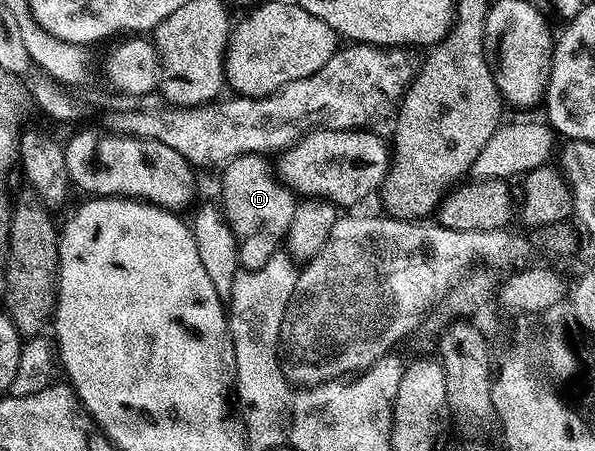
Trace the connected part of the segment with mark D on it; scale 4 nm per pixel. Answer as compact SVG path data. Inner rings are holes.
M247 154L234 157L221 169L223 186L219 189L218 200L221 202L224 219L229 223L233 235L239 238L239 263L247 271L265 267L272 255L280 252L289 231L289 223L293 223L293 211L297 204L296 194L279 180L273 172L272 162L270 165L267 161L270 160L262 154Z

